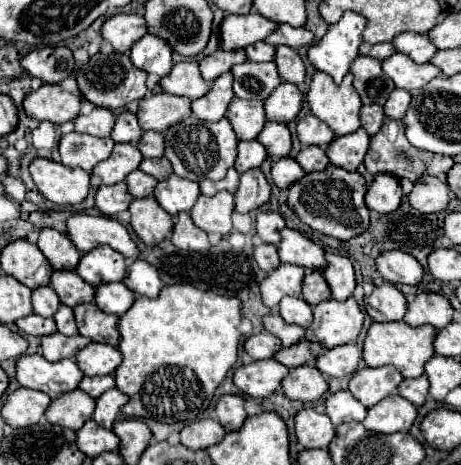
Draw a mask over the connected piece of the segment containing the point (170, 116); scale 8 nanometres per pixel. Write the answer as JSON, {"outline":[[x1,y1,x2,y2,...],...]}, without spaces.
{"outline":[[152,93,138,103,138,123,144,131,164,131,166,127,184,121,192,115,190,99,168,95,168,93]]}

